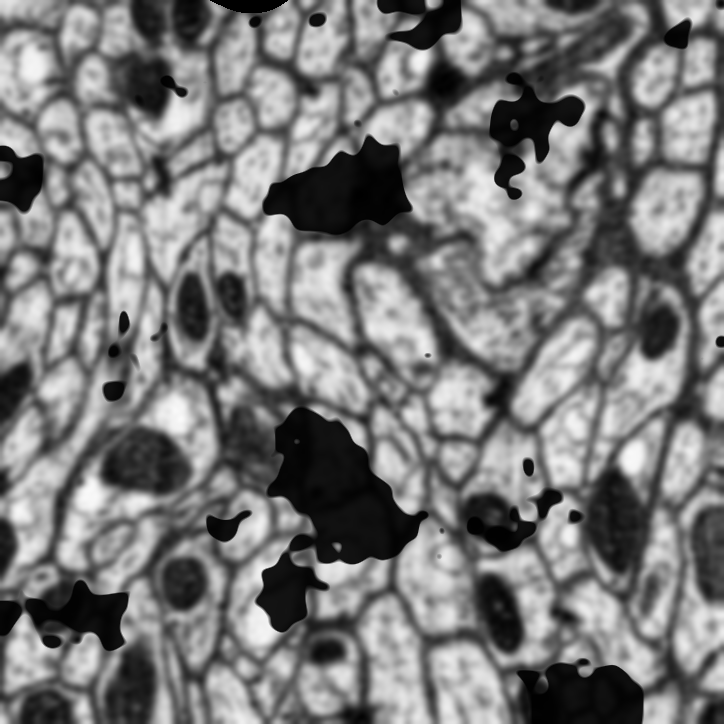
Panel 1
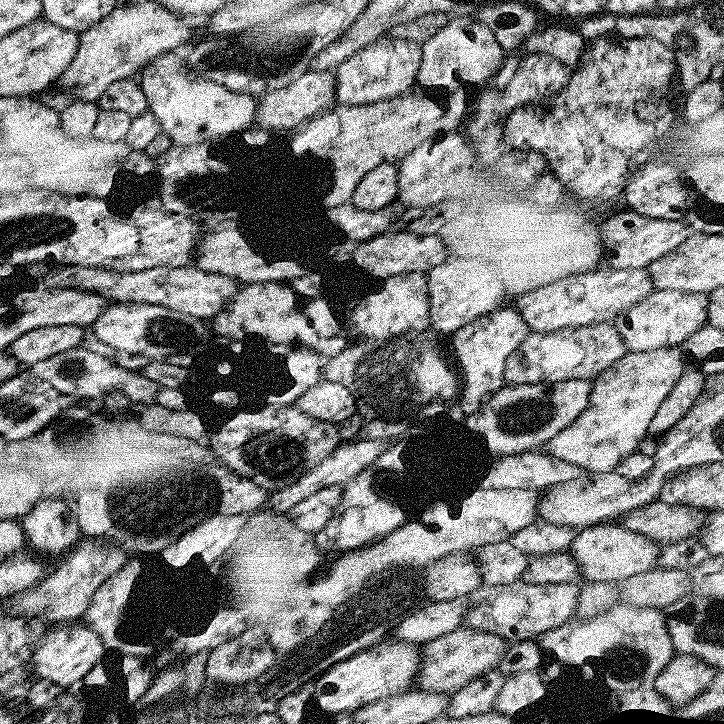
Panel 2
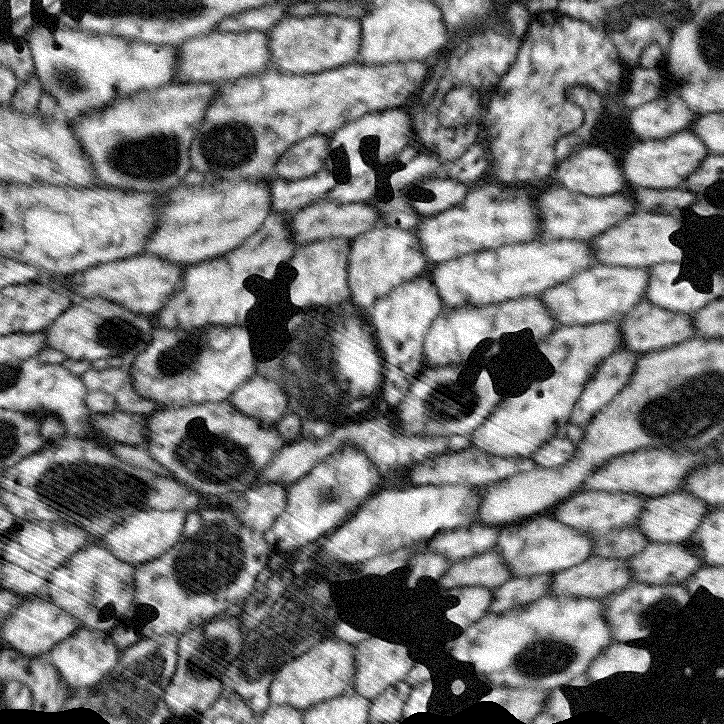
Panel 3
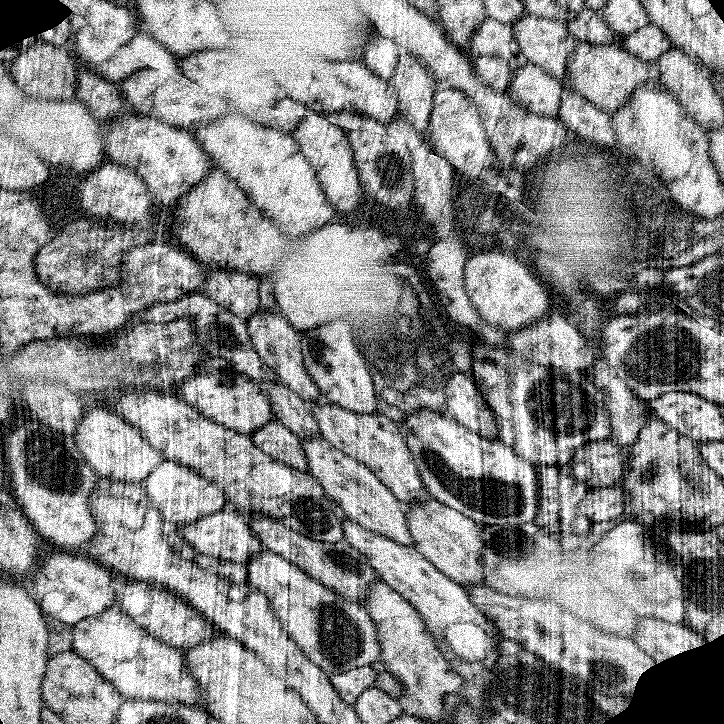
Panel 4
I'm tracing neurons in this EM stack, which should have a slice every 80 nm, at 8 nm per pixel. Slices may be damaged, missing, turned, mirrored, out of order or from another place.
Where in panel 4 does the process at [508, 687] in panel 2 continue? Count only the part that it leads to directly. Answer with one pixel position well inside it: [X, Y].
[623, 11]

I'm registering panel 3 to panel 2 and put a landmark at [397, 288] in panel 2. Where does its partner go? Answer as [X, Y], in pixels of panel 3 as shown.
[310, 260]

